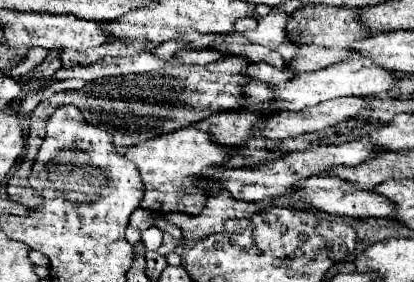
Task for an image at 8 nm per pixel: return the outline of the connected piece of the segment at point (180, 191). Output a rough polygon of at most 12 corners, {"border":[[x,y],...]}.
{"border":[[194,124],[130,146],[142,208],[202,212],[236,148]]}

